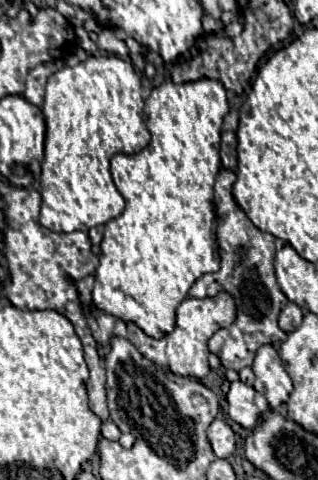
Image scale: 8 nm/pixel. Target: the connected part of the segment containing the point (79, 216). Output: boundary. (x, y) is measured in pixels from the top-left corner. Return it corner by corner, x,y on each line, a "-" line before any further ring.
116,55
88,57
76,67
64,67
48,77
42,115
46,121
44,161
41,164
40,223
58,233
88,231
104,225
124,211
124,199
110,177
110,159
116,153
138,153
150,143
144,123
144,99
140,77
134,67

